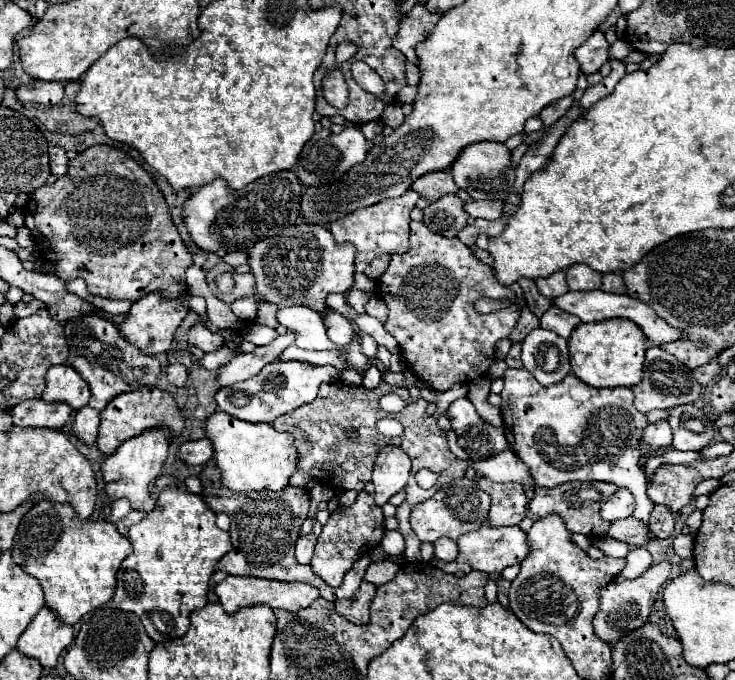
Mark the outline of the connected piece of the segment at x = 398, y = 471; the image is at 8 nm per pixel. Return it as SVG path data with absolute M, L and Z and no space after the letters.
M388 446L384 448L374 464L372 472L372 482L376 488L376 504L384 506L390 496L400 492L410 476L410 458L398 448L398 446Z

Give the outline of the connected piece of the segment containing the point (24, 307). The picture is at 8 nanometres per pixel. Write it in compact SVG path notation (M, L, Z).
M36 300L36 302L32 302L32 304L18 302L18 304L14 306L14 318L22 318L22 316L28 316L28 314L34 314L34 312L40 310L40 308L44 308L44 304L42 304L40 300Z

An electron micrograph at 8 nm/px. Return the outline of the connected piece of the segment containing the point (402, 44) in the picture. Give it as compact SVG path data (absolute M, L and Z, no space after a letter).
M416 4L402 20L400 20L400 30L392 42L392 46L396 50L400 50L408 62L416 64L416 44L424 40L424 36L436 26L436 22L440 20L438 14L428 14L428 10L424 10L424 4Z

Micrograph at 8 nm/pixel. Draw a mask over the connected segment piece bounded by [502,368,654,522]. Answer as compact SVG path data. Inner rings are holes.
M508 368L502 378L504 432L512 452L530 466L536 486L556 488L574 480L614 482L634 494L634 518L648 520L654 504L646 496L646 478L638 466L640 438L648 418L634 408L630 388L592 388L574 374L558 384L542 386L524 368ZM588 422L590 436L586 434Z

